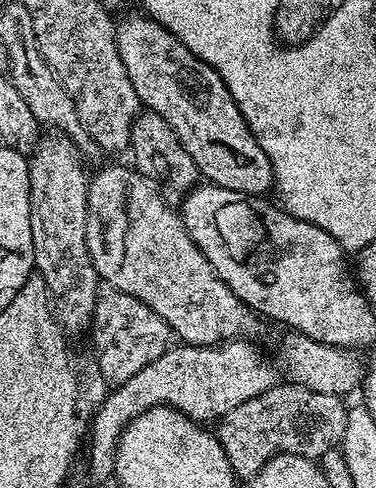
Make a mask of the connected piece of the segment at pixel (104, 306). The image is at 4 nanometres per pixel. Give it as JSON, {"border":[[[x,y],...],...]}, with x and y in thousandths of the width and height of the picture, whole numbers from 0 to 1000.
{"border":[[[293,590],[261,598],[242,668],[245,691],[250,711],[279,723],[261,736],[255,754],[266,770],[303,791],[322,789],[354,768],[370,768],[370,760],[380,760],[396,744],[412,744],[412,736],[423,736],[455,707],[449,664],[423,654],[391,621]]]}

